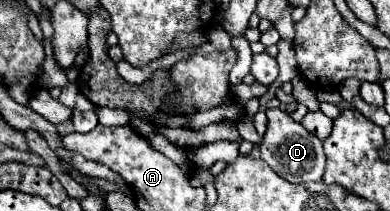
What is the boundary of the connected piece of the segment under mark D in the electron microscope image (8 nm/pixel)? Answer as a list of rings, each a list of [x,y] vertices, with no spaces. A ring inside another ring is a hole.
[[[279,108],[267,110],[267,120],[269,124],[261,142],[261,158],[273,168],[273,172],[277,172],[281,178],[293,184],[321,180],[325,170],[323,142],[315,138],[311,132],[307,132],[299,122],[295,122],[287,112]]]

